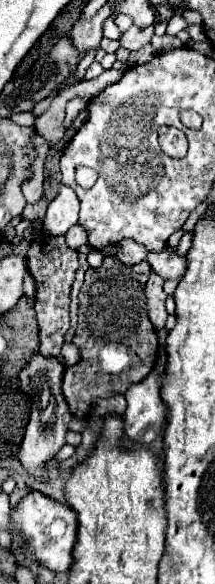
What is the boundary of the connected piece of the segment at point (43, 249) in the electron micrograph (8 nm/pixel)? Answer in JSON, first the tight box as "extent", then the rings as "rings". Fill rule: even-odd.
{"extent":[28,233,78,365],"rings":[[[40,233],[30,245],[28,269],[36,281],[34,309],[40,325],[40,353],[44,357],[56,357],[62,365],[66,365],[64,357],[60,355],[60,347],[64,343],[66,331],[70,329],[70,289],[78,271],[78,253],[66,245],[62,235],[52,237],[48,233]]]}

